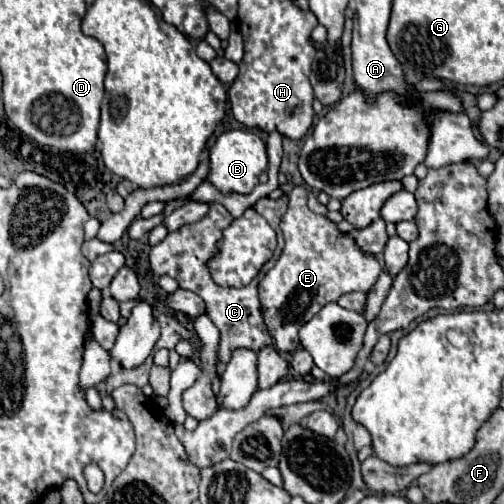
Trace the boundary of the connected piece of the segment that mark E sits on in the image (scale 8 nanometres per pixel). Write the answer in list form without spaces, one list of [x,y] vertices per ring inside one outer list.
[[[304,186],[292,188],[288,198],[288,210],[280,222],[286,246],[274,268],[258,284],[266,328],[282,352],[294,352],[300,346],[300,326],[316,316],[326,302],[336,302],[342,294],[354,290],[368,292],[382,274],[382,266],[374,254],[360,250],[350,234],[340,232],[332,220],[314,214],[306,206]]]

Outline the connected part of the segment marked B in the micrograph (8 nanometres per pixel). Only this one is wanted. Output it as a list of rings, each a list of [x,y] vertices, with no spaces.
[[[230,130],[218,136],[216,144],[210,150],[210,174],[208,182],[212,182],[220,192],[240,192],[248,194],[258,184],[258,176],[268,168],[266,144],[256,132],[248,130]]]

